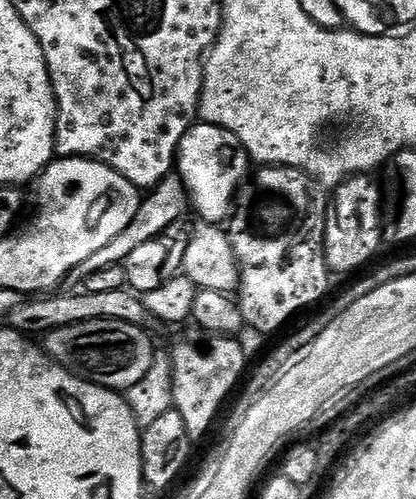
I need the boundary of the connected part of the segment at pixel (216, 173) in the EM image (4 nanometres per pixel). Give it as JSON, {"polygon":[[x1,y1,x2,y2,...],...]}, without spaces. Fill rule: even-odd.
{"polygon":[[203,122,189,127,180,140,176,155,176,168,193,209,201,210,204,213,201,215,212,220,216,220,219,214,227,215,231,211,242,182,240,166,249,165,249,162,244,147,235,135,222,127]]}

